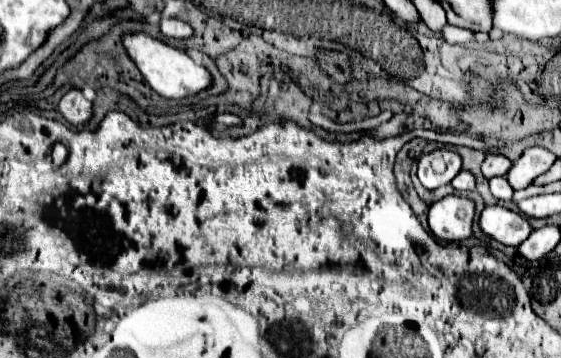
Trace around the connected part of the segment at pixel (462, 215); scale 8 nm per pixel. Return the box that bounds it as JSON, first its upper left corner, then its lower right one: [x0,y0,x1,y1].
[429,195,473,241]

